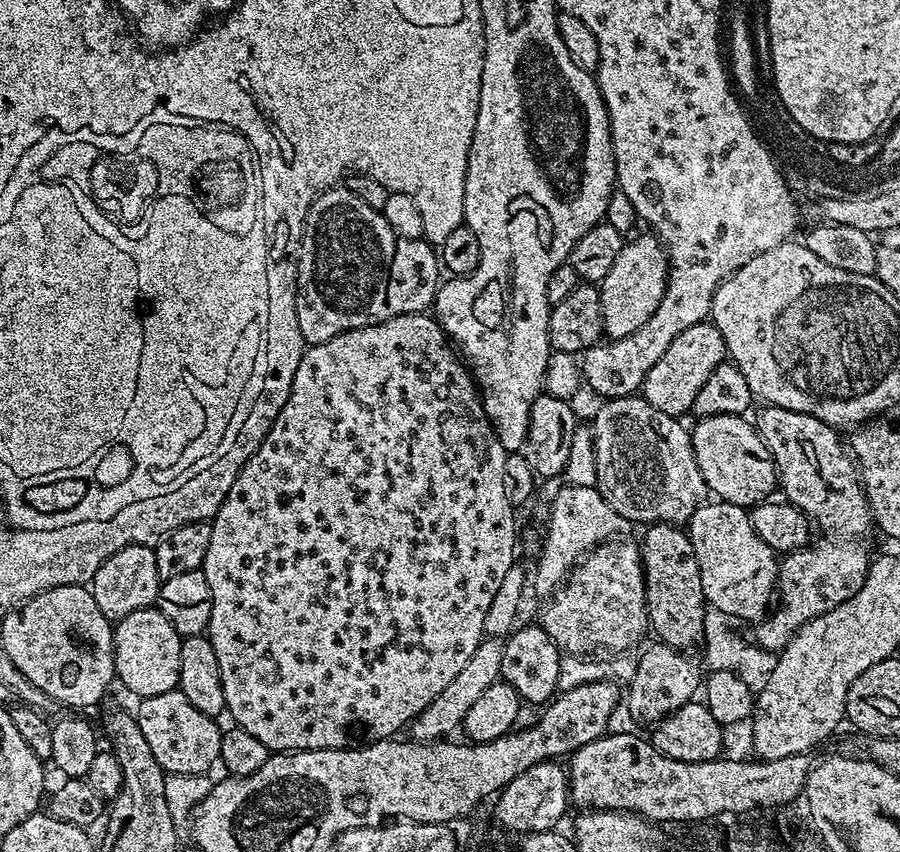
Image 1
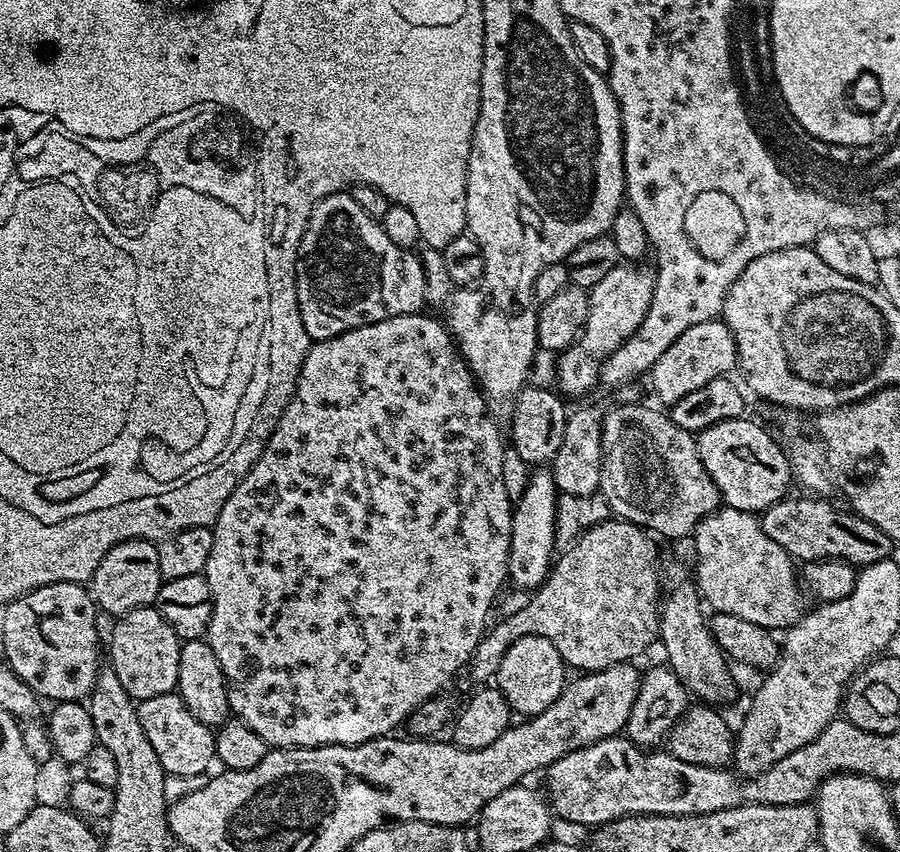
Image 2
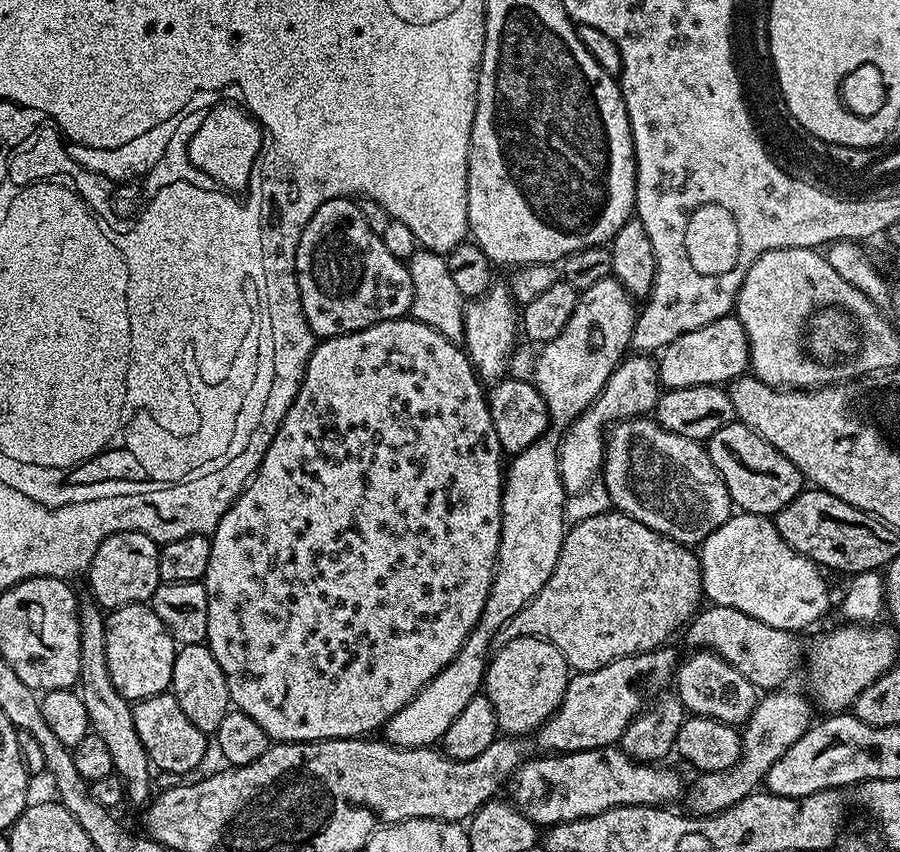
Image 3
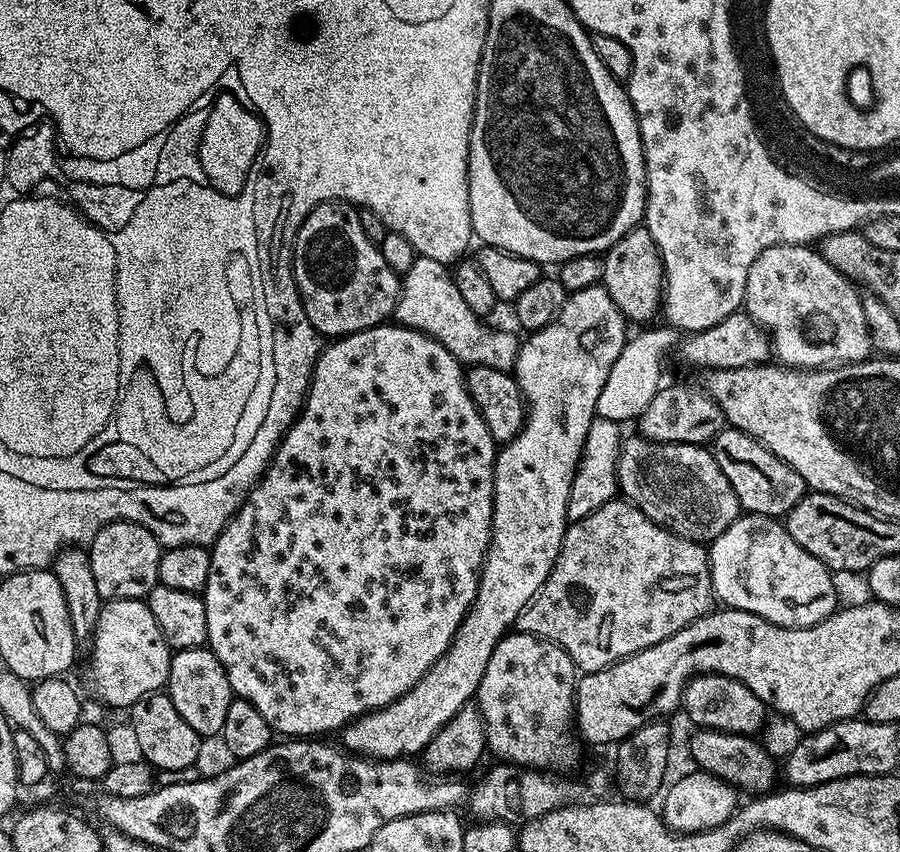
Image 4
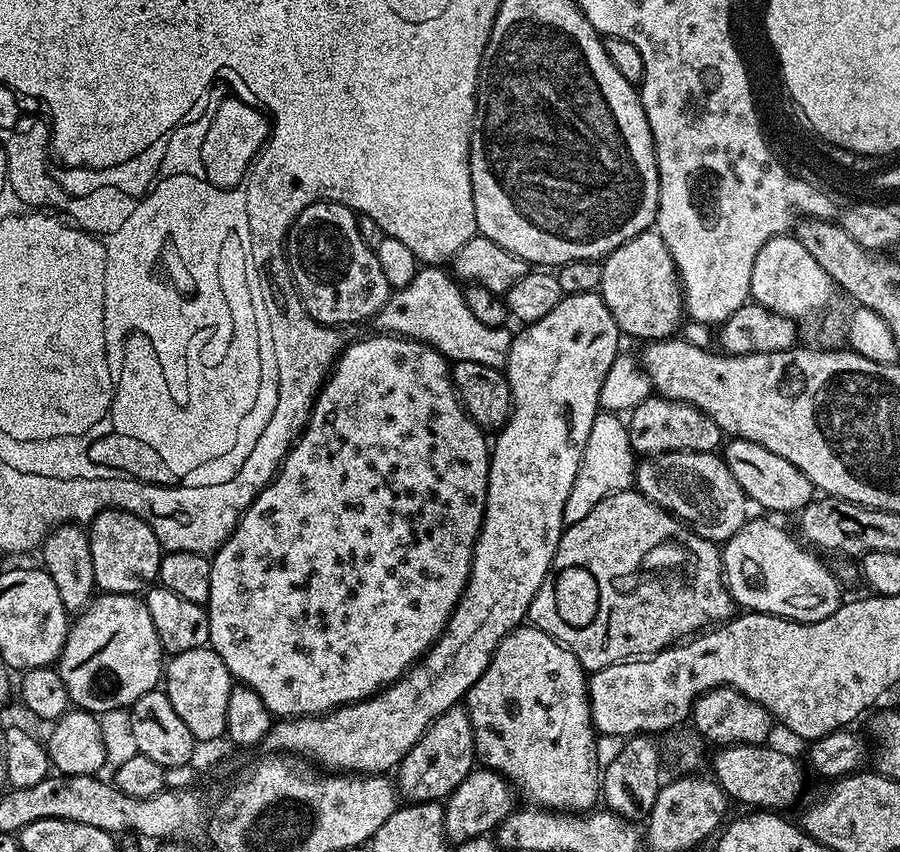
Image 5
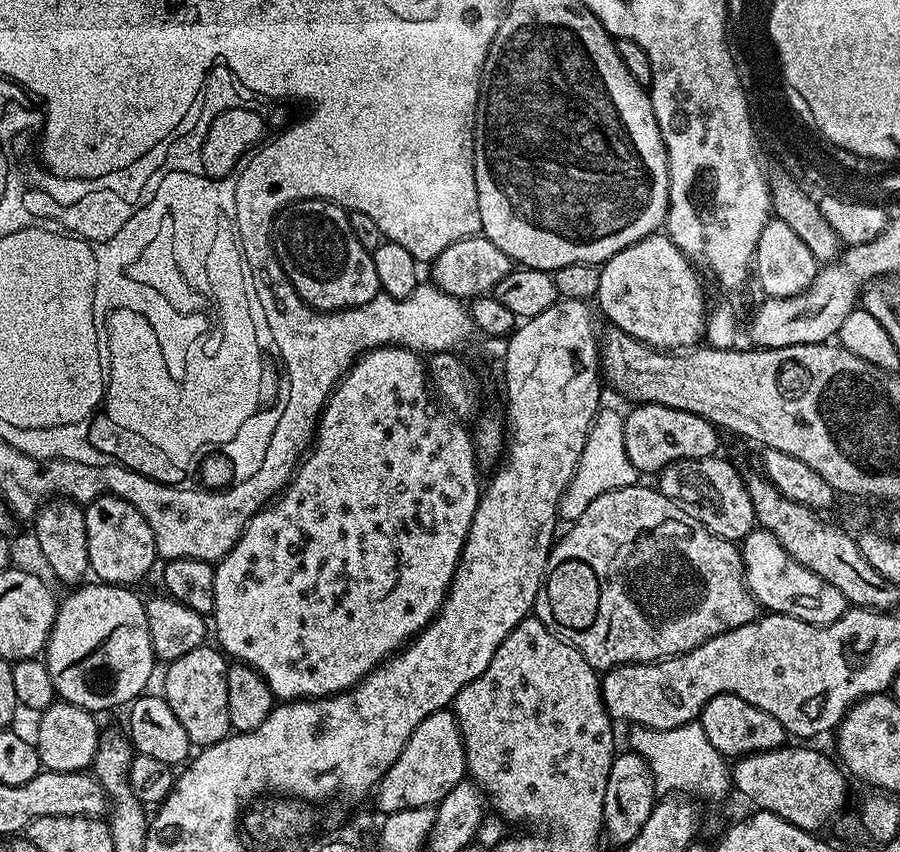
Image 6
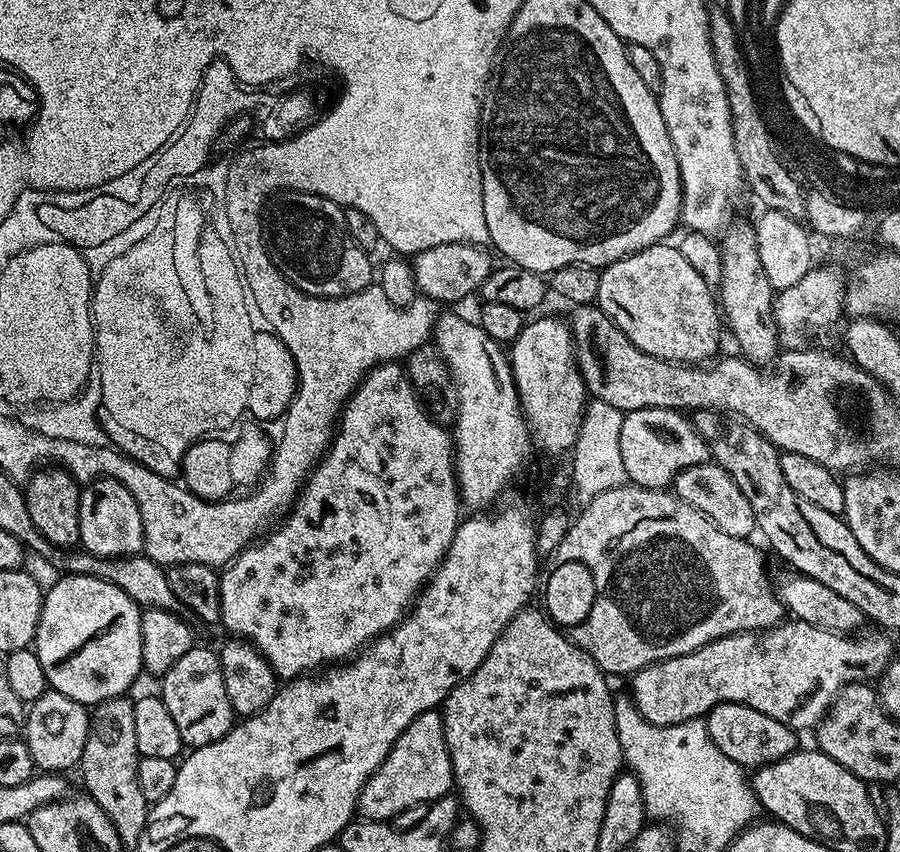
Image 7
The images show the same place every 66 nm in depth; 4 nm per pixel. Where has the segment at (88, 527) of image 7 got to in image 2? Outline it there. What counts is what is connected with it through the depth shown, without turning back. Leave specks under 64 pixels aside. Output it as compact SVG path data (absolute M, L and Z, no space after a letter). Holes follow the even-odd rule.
M127 540L118 542L98 562L90 581L92 603L101 613L109 612L112 618L119 618L136 608L155 605L161 586L158 570L158 550L151 540Z

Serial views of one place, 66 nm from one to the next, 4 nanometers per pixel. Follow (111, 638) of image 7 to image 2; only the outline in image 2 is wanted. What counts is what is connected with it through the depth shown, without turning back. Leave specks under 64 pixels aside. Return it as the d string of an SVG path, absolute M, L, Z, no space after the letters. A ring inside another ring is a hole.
M155 607L136 608L115 621L112 641L107 641L106 652L112 655L110 667L118 674L118 682L126 686L133 700L161 696L175 689L178 682L178 658L182 641Z

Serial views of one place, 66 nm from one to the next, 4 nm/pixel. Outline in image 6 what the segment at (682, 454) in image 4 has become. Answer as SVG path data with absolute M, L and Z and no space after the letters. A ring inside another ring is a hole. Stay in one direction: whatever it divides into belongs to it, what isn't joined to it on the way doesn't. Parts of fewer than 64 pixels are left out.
M717 454L706 458L679 460L666 465L658 473L658 479L660 479L658 491L674 503L683 506L691 516L698 518L698 522L702 522L702 526L706 526L706 530L710 530L715 536L720 536L723 540L740 542L757 527L754 502L750 498L748 485L742 472L740 476L739 470L730 461L723 460L722 457L723 455Z

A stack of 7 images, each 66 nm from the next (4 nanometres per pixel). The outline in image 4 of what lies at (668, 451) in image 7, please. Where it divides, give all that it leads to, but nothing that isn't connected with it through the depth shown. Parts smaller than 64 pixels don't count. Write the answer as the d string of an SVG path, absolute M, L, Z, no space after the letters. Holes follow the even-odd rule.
M688 384L661 386L653 401L638 417L639 435L653 444L698 444L711 445L717 434L726 426L722 406L703 387L691 388Z

